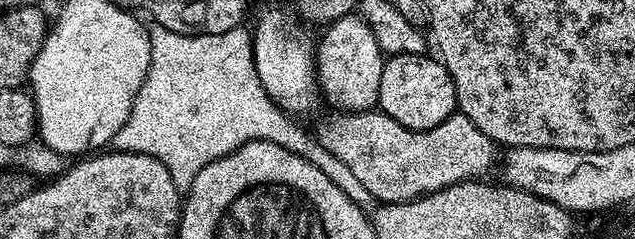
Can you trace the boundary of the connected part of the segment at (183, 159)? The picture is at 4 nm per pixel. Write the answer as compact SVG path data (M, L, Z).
M158 26L150 29L151 34L151 69L147 71L145 82L139 87L139 92L135 95L135 101L131 107L129 118L125 122L125 126L121 126L121 130L115 135L113 144L118 151L136 152L137 154L149 154L153 158L157 158L157 162L161 162L161 166L165 166L165 170L169 170L169 174L173 174L173 182L180 190L186 190L191 187L193 178L197 178L197 174L201 174L201 170L205 170L205 166L209 166L209 162L217 162L217 158L225 158L229 154L233 154L233 150L237 150L241 146L245 146L251 140L264 140L265 142L273 142L277 146L281 146L285 150L289 150L293 154L297 154L301 158L305 158L305 162L309 162L313 166L317 166L317 170L321 170L321 174L325 174L325 178L329 178L329 182L333 182L340 190L345 190L345 194L349 197L357 207L364 210L371 210L376 207L377 201L373 198L373 194L369 194L369 190L365 190L365 186L356 176L353 170L349 170L349 166L345 166L345 162L341 162L341 158L336 158L333 154L329 154L329 150L325 150L325 146L321 146L321 142L315 139L314 135L302 132L298 128L296 121L292 119L288 113L282 108L276 106L269 98L269 94L263 86L261 80L257 78L257 66L253 58L253 50L251 42L253 39L250 31L246 32L246 27L240 26L229 30L225 34L205 34L204 36L186 36L185 34L177 34L173 30L167 30Z

